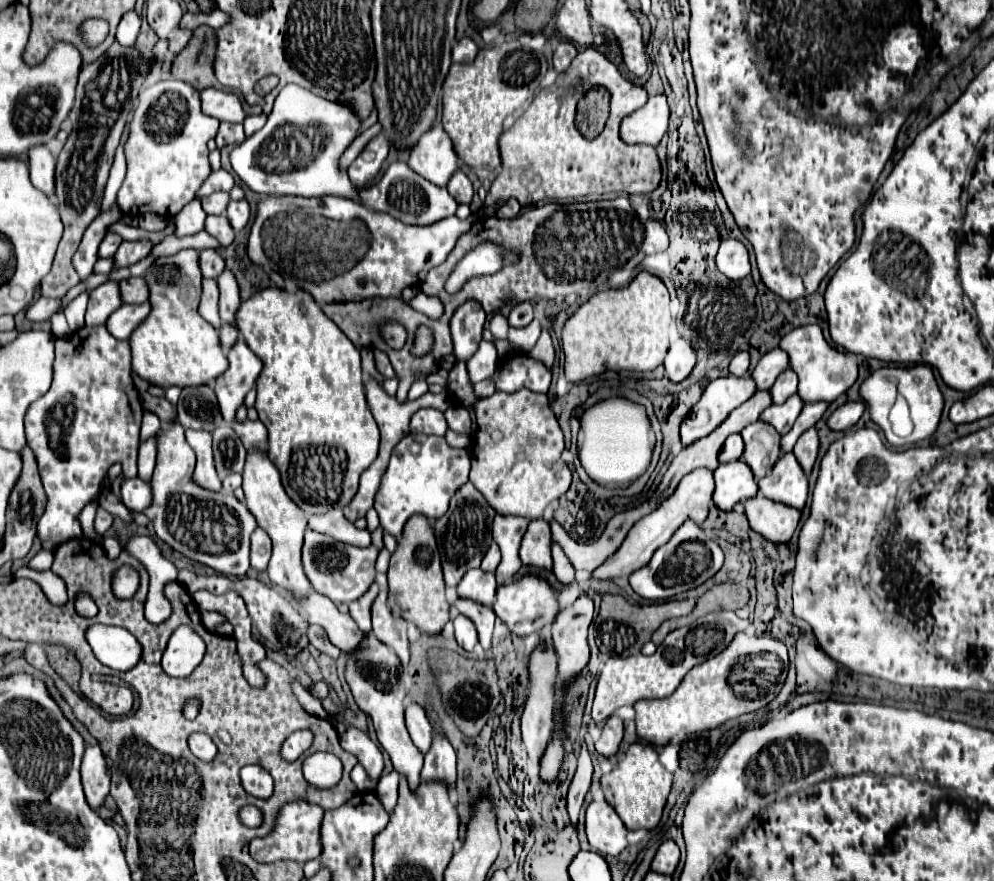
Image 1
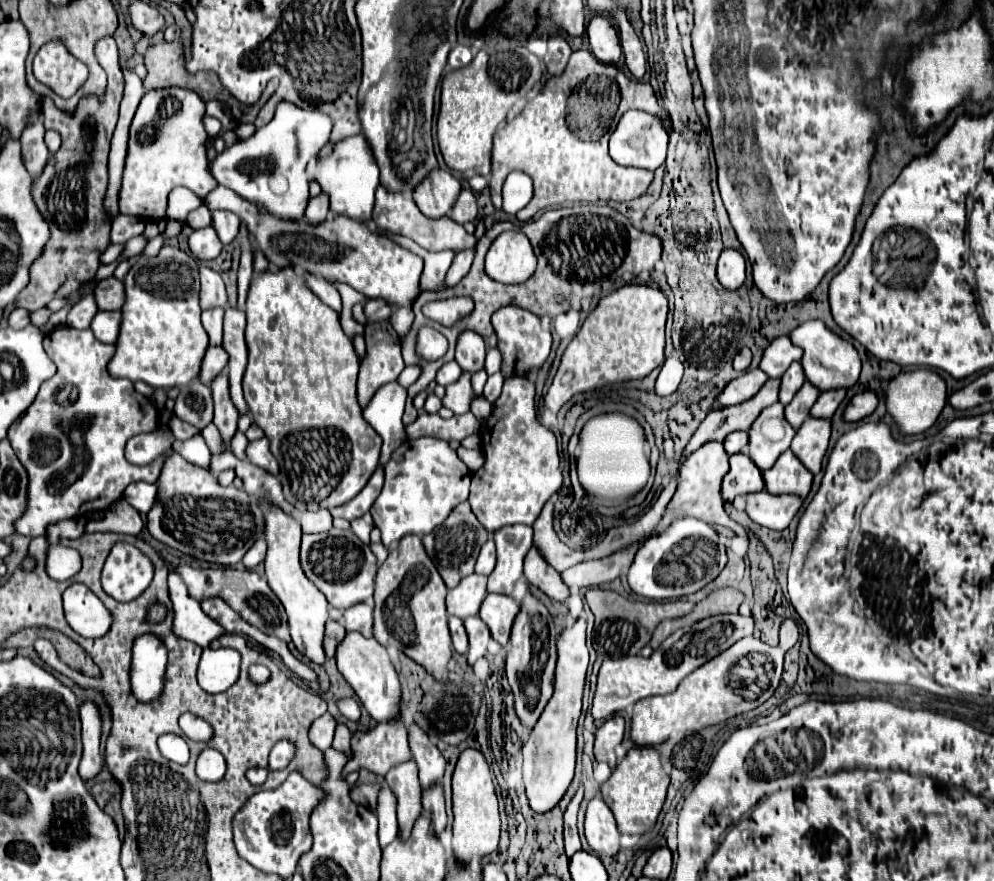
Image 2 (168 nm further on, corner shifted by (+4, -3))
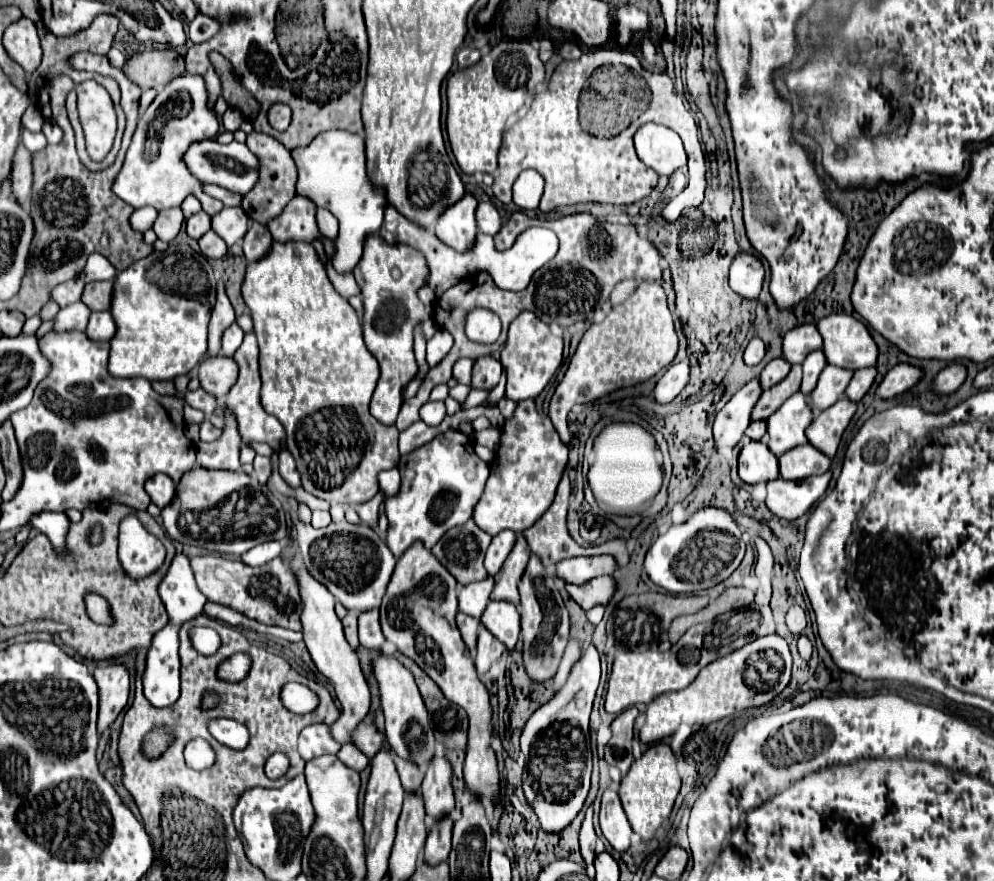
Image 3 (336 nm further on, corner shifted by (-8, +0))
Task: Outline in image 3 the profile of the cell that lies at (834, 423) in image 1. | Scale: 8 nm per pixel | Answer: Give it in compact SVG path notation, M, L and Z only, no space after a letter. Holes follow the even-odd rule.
M897 363L883 379L883 383L879 385L879 395L883 399L889 399L889 397L895 397L907 389L911 389L913 385L917 385L923 377L923 371L915 365L909 365L909 363Z

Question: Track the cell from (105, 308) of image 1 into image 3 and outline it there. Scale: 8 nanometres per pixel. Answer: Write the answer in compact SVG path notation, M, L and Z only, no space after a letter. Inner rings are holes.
M73 303L63 307L53 319L53 331L85 331L85 323L89 321L91 311L81 303Z

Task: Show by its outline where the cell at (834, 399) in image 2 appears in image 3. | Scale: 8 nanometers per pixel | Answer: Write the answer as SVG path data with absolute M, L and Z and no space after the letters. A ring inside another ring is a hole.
M865 367L865 369L857 369L845 395L853 401L861 401L865 397L865 393L869 391L869 387L873 385L875 381L875 375L877 375L877 369L875 367Z

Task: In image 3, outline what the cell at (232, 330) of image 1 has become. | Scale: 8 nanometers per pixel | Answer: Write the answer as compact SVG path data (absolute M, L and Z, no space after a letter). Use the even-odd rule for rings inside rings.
M207 357L199 365L201 389L205 389L215 399L223 399L237 381L237 363L231 357Z

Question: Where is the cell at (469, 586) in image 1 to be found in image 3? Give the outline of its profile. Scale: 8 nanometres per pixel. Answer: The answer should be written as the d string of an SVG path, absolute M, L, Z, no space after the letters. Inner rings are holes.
M493 577L459 587L459 609L463 613L479 619L491 601L491 597L489 597L491 591L493 591Z

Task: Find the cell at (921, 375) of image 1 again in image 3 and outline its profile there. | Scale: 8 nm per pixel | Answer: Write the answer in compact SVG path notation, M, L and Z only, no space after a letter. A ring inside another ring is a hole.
M951 363L935 377L933 391L935 393L953 393L959 389L959 385L965 381L965 377L967 377L967 367L961 363Z

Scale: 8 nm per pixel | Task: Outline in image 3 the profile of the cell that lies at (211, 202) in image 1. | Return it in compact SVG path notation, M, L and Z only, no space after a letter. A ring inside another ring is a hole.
M199 211L199 213L195 213L195 215L191 215L189 219L187 219L187 235L191 237L191 239L199 239L201 235L205 235L211 227L209 227L209 215L205 213L205 211Z

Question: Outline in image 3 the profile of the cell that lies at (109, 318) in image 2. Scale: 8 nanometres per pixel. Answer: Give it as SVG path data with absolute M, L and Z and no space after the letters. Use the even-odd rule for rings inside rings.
M107 311L91 313L85 333L91 341L109 341L113 337L113 317L109 317Z

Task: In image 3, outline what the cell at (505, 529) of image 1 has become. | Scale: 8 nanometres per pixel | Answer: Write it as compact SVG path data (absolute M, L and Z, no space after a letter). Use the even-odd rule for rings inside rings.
M519 535L517 547L513 547L509 559L495 575L495 587L491 593L493 601L509 601L513 605L519 605L517 583L521 579L521 571L525 571L525 559L529 559L529 549L525 547L525 543L521 543L521 535Z

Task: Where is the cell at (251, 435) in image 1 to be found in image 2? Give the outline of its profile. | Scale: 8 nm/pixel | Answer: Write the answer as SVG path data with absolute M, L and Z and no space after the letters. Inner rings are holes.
M263 436L263 438L259 438L259 440L249 442L249 444L247 444L245 454L247 454L247 460L249 460L249 462L253 462L255 466L265 468L265 470L269 470L269 472L277 474L279 466L277 466L277 460L273 458L273 454L269 452L269 440L267 440L265 436Z

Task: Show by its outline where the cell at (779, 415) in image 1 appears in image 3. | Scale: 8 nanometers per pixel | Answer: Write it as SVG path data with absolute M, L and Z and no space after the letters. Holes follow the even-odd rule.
M827 365L823 369L821 377L819 377L817 387L811 393L811 407L813 407L813 411L827 409L827 407L835 405L835 401L845 393L845 387L849 385L851 377L853 377L851 369Z

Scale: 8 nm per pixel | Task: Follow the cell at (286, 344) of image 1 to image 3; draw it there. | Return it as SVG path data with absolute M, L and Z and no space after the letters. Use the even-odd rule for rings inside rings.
M273 241L271 249L257 259L255 263L249 263L245 269L245 279L241 285L241 295L243 301L249 309L249 315L253 319L253 333L259 341L259 367L261 367L261 403L265 407L267 413L275 415L283 427L287 429L287 449L293 453L295 461L297 461L297 469L301 473L303 479L303 489L309 491L311 495L319 497L319 499L329 499L329 501L337 501L343 505L359 505L365 503L369 499L373 499L379 491L377 485L377 473L385 471L385 469L393 469L399 463L399 449L397 449L397 437L399 431L397 427L381 427L381 423L377 423L377 419L373 419L373 415L369 413L369 399L373 395L373 387L379 379L379 367L377 361L373 359L373 355L367 351L365 343L363 343L363 335L361 335L361 321L355 313L355 309L349 305L347 299L343 299L331 285L331 281L325 275L325 267L321 263L321 257L317 255L315 247L311 243L303 243L303 241Z

